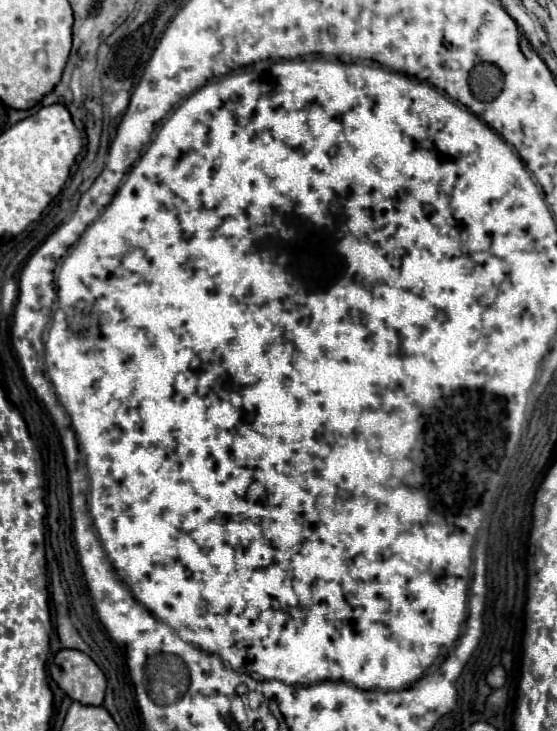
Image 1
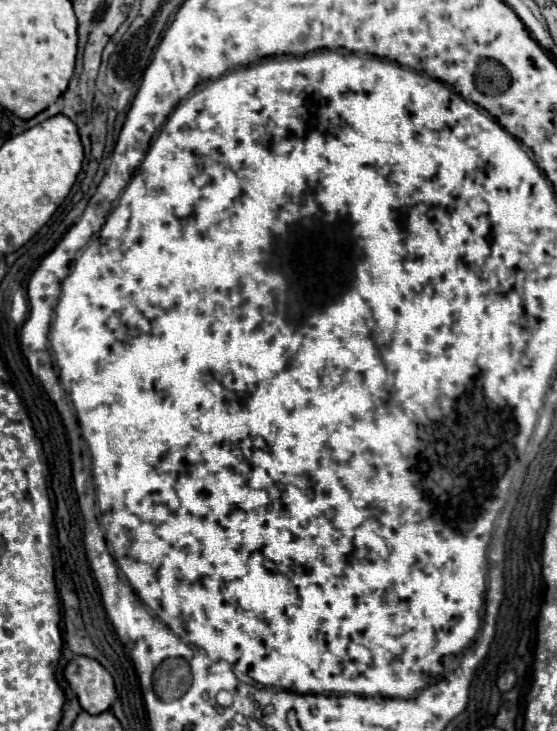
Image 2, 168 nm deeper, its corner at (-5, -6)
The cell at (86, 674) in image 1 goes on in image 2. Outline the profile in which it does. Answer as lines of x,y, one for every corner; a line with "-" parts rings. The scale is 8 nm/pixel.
75,656
65,666
63,676
77,694
81,708
89,714
101,714
109,710
117,696
113,676
93,658

